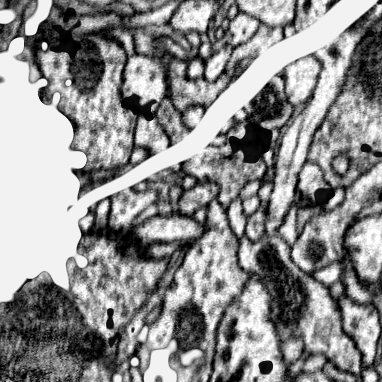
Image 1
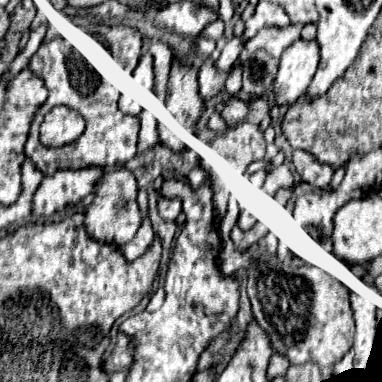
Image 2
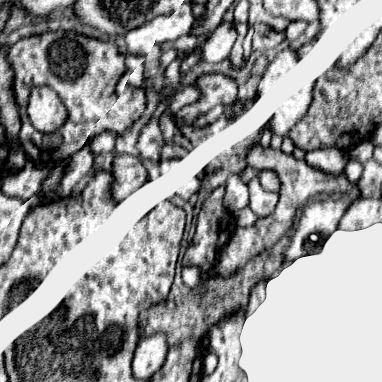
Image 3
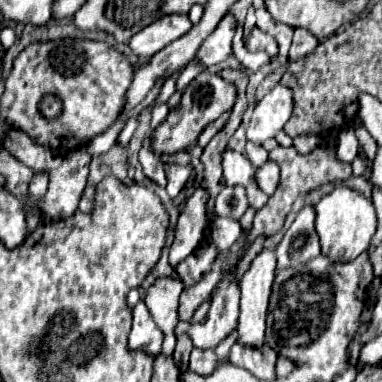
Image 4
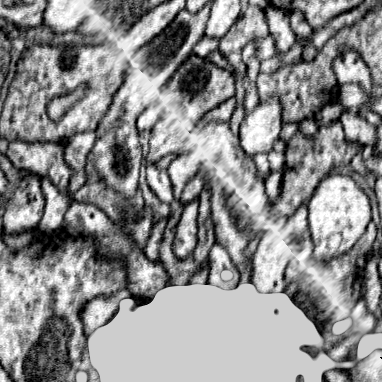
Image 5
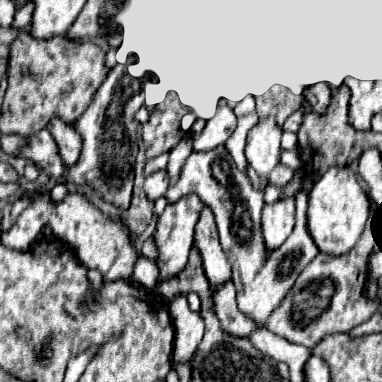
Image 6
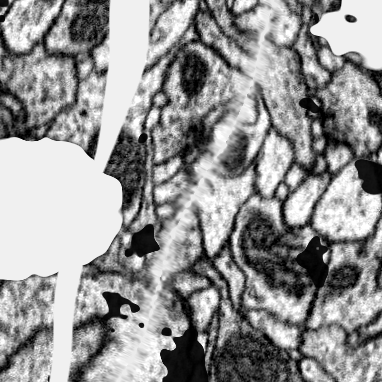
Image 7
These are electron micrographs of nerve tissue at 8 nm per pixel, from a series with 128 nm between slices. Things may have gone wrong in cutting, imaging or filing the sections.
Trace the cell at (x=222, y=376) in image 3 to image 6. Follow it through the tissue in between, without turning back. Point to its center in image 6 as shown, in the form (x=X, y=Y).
(x=216, y=266)

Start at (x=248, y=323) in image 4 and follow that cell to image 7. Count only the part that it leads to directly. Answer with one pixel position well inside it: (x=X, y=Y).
(x=300, y=205)

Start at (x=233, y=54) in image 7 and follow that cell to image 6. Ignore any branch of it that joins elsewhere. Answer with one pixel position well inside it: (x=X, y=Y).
(x=279, y=91)

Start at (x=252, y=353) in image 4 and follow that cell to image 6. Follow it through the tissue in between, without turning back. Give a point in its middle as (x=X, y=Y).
(x=234, y=322)

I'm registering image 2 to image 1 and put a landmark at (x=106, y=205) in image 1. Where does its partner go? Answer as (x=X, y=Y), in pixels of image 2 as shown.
(x=98, y=207)

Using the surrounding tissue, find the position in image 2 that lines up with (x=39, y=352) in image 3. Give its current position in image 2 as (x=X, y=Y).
(x=19, y=362)

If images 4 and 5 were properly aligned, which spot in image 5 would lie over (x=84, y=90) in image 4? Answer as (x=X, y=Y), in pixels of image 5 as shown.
(x=88, y=94)

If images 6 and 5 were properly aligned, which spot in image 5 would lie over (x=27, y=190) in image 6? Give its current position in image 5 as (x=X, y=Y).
(x=31, y=194)

